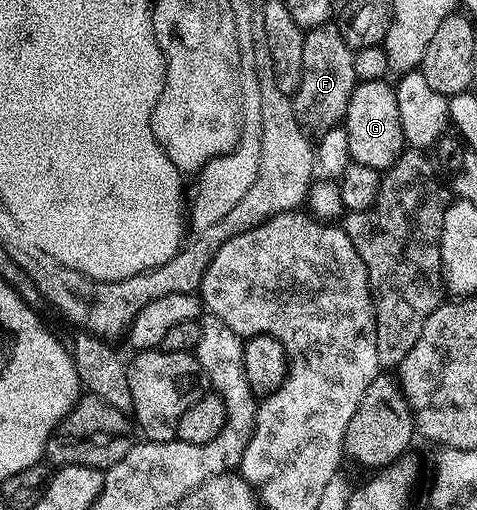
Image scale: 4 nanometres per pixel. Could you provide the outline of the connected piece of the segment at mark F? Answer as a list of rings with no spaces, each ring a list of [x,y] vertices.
[[[330,21],[305,31],[303,77],[299,81],[299,89],[291,98],[295,117],[310,136],[319,137],[324,131],[344,124],[349,98],[359,82],[355,77],[353,52],[354,48],[343,41],[343,33],[336,22]]]

